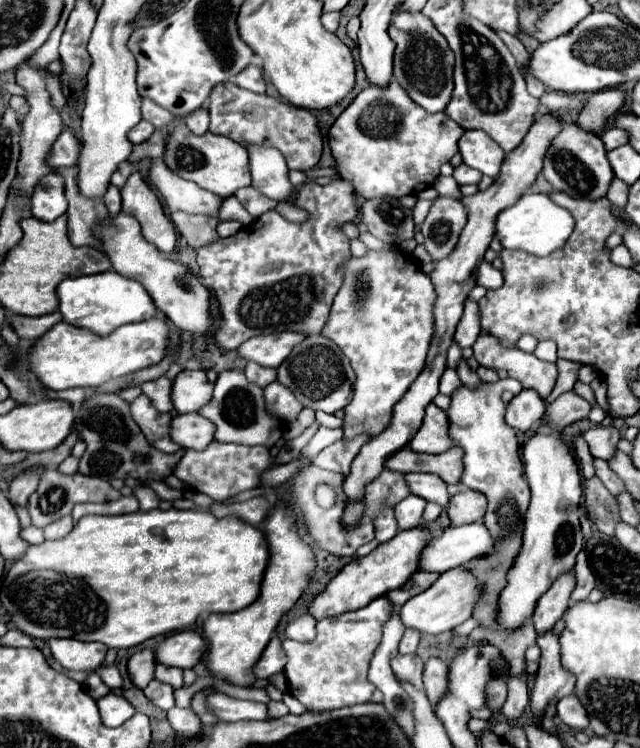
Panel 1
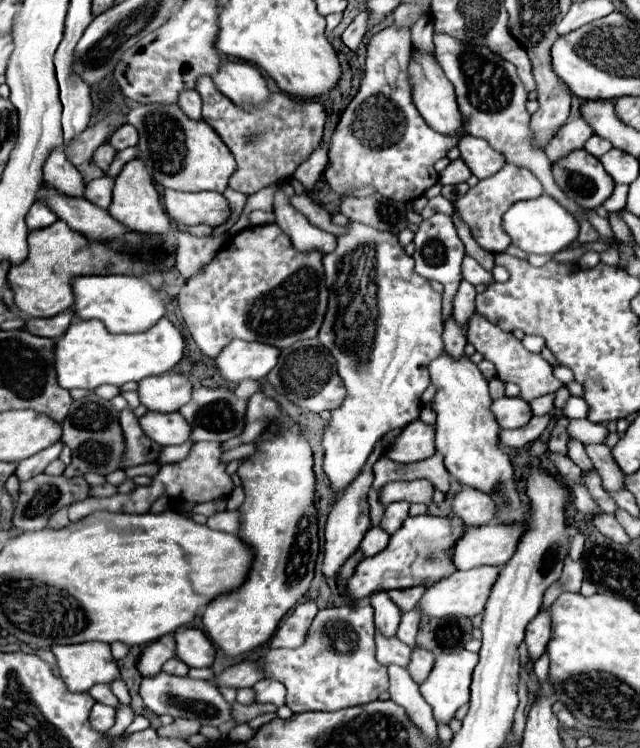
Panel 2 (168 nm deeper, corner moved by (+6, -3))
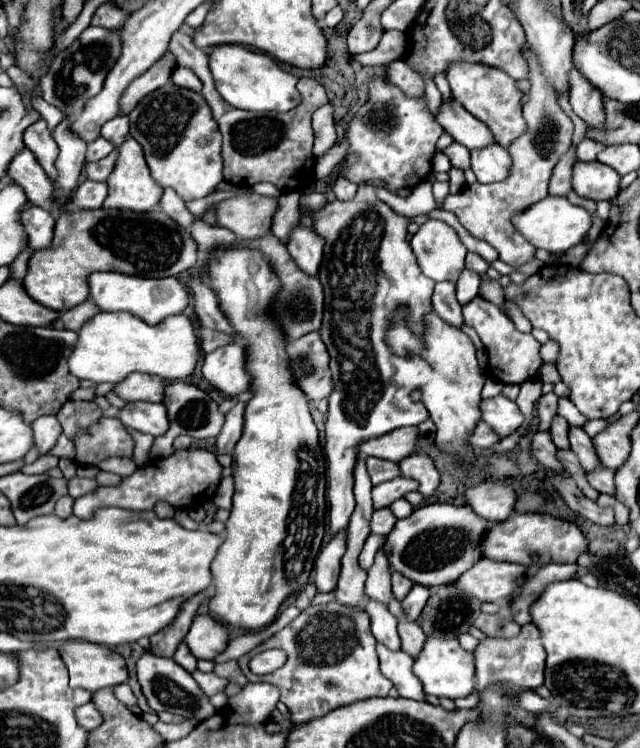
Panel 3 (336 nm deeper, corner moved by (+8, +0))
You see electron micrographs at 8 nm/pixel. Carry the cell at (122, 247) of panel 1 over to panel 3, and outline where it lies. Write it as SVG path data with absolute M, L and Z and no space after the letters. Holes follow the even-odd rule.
M22 149L8 165L6 175L24 189L26 197L34 203L40 205L44 209L54 211L56 215L62 213L64 209L60 205L54 203L52 193L54 193L54 183L46 177L46 173L42 171L42 167L36 163L36 157L32 155L32 151Z

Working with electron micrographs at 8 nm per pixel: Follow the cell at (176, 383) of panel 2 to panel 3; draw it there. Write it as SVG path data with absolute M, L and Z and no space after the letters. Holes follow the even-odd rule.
M132 373L114 385L114 393L120 395L124 401L160 403L164 397L162 391L164 391L162 379L156 379L154 375L140 375L140 373Z

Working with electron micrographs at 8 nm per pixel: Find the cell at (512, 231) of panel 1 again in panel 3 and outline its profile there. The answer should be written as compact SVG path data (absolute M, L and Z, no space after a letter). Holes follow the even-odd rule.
M548 195L540 203L532 205L528 211L516 215L514 225L534 247L562 255L570 247L582 243L582 239L586 237L586 233L588 233L588 229L592 225L592 215L586 209L582 209L578 205L572 205L566 197Z

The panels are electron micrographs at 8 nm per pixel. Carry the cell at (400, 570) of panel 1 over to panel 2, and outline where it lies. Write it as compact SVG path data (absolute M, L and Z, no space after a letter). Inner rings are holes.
M414 516L406 518L402 528L390 538L390 544L378 552L376 556L364 558L354 574L346 580L344 594L352 600L362 600L372 596L376 590L392 590L392 588L412 588L418 584L432 586L438 578L444 578L446 574L452 574L456 568L450 562L450 546L454 546L454 540L462 534L464 526L452 528L448 518L438 516Z

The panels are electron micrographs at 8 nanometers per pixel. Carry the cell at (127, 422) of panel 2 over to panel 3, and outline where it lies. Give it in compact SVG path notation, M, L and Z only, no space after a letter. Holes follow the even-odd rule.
M98 419L98 423L74 437L78 465L98 465L106 457L132 457L134 441L120 419Z

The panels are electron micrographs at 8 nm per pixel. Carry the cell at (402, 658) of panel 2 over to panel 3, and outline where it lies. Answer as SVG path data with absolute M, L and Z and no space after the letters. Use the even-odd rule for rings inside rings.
M368 599L364 611L370 615L374 637L380 643L388 645L388 649L400 649L400 637L396 631L396 617L388 611L388 607L380 601Z

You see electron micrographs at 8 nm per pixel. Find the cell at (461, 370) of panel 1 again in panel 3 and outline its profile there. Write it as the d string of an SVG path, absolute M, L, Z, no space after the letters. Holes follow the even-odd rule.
M452 281L436 283L432 295L432 309L444 319L450 321L454 327L462 327L462 305L456 299L456 287Z

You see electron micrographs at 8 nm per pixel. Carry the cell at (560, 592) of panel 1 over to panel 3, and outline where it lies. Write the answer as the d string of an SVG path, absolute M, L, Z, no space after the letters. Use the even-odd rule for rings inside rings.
M534 623L522 625L522 631L516 637L484 637L474 649L476 657L476 691L484 691L488 685L504 683L522 689L536 689L544 683L544 663L546 651L540 643L540 631Z

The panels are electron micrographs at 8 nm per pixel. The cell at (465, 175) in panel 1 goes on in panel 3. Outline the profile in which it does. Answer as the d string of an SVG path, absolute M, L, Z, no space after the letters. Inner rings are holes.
M454 141L452 145L448 145L444 149L444 153L448 155L448 159L452 161L454 167L460 167L460 169L468 169L470 167L470 151L464 145Z

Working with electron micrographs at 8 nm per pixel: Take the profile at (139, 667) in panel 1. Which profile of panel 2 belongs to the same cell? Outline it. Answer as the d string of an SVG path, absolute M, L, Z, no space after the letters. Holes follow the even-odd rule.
M166 634L166 638L160 638L142 650L136 668L144 678L152 678L162 670L162 664L172 656L174 656L174 638L172 634Z

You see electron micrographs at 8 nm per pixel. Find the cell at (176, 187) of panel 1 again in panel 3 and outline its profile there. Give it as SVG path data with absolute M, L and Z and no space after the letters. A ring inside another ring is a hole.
M248 193L224 199L214 207L218 223L234 231L238 239L258 239L270 233L272 217L278 211L278 197Z

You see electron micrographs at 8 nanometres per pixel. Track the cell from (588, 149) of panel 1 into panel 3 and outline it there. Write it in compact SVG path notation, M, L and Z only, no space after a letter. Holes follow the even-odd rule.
M598 161L576 163L572 187L580 197L592 201L610 201L620 191L620 175Z

